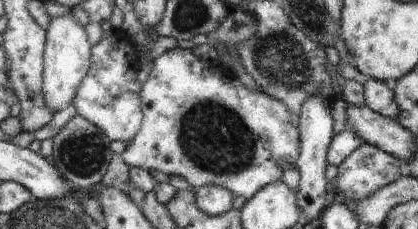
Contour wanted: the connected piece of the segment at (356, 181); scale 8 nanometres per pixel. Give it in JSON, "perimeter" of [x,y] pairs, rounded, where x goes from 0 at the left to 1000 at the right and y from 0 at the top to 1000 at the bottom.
{"perimeter":[[[864,624],[806,734],[809,755],[804,760],[804,847],[809,865],[842,869],[849,878],[861,878],[871,869],[873,856],[883,856],[890,838],[897,838],[907,812],[919,812],[935,790],[947,790],[955,777],[955,703],[919,668],[914,655],[897,646],[878,624]]]}

